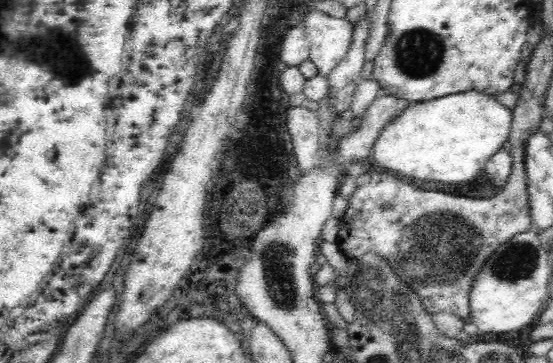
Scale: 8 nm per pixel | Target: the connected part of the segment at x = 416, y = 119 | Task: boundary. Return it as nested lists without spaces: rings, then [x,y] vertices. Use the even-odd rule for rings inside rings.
[[[468,90],[430,101],[413,102],[384,126],[370,153],[371,165],[392,169],[420,181],[472,181],[485,161],[509,138],[512,110],[494,96]]]

